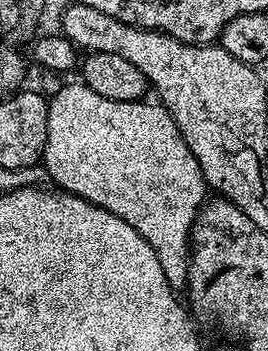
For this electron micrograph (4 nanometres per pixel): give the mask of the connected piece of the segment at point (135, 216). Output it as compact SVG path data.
M82 81L70 83L60 88L54 95L49 98L48 105L48 137L45 138L45 153L47 176L50 181L54 181L59 188L65 191L72 192L74 195L80 196L89 203L96 204L97 207L108 209L109 212L115 213L121 220L127 221L128 225L132 225L134 229L152 247L156 252L156 257L159 257L160 267L164 272L164 277L167 278L171 288L175 291L181 290L186 284L187 265L189 263L189 244L190 231L194 224L194 219L205 203L208 188L203 177L202 170L199 167L199 162L192 155L192 151L188 149L187 142L184 141L183 135L176 128L176 123L172 119L168 111L162 104L152 102L146 103L145 100L132 102L114 101L106 99L102 95L98 95L92 91Z

